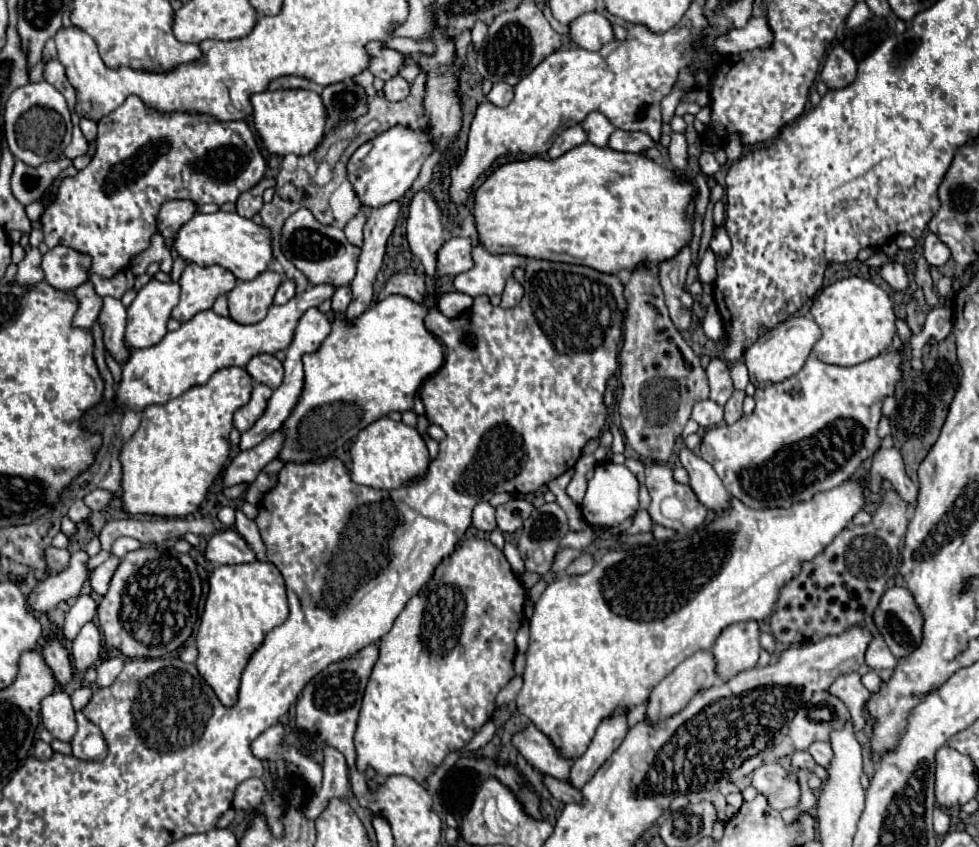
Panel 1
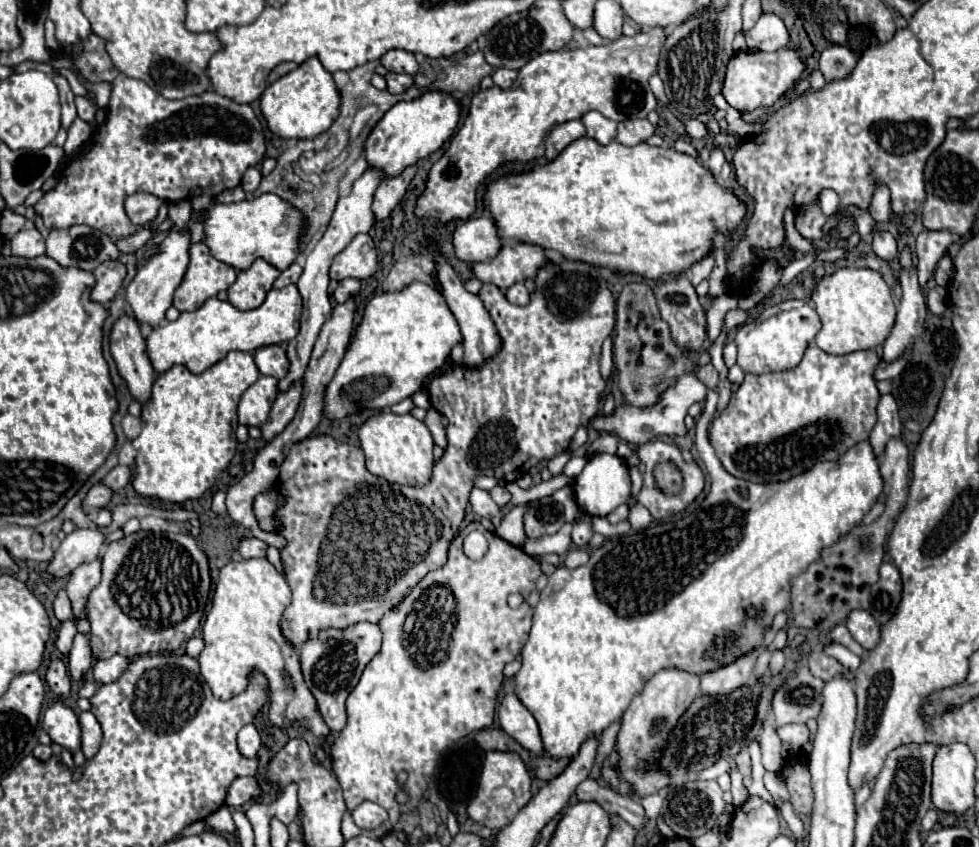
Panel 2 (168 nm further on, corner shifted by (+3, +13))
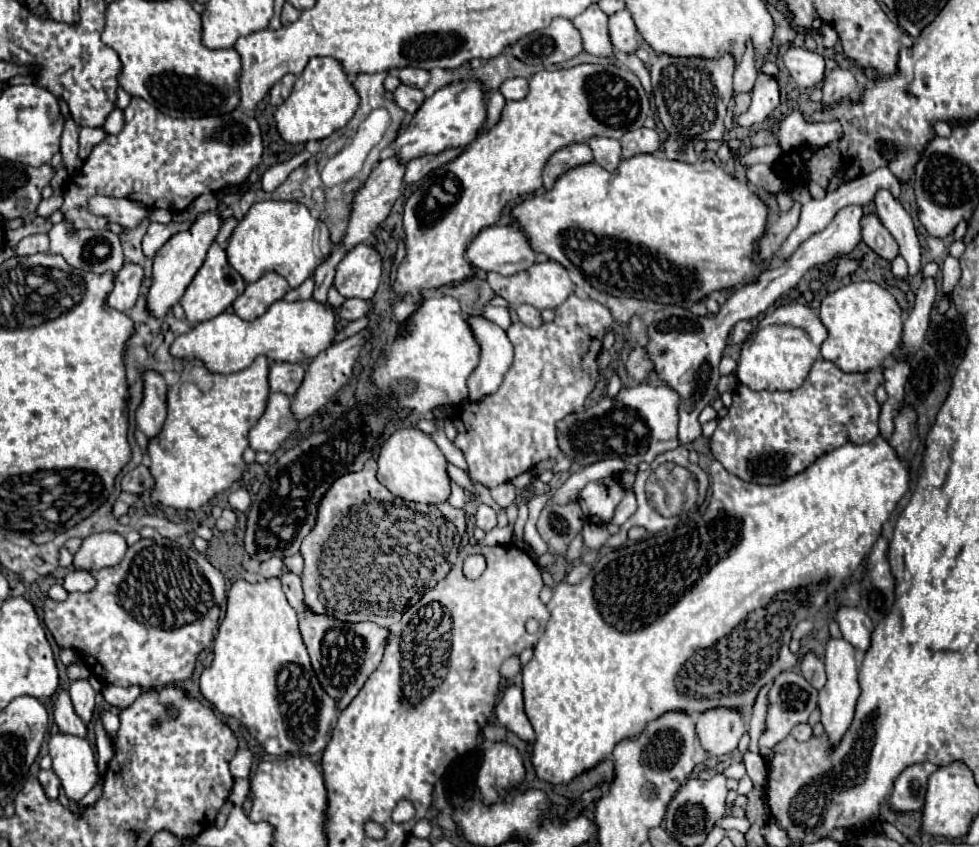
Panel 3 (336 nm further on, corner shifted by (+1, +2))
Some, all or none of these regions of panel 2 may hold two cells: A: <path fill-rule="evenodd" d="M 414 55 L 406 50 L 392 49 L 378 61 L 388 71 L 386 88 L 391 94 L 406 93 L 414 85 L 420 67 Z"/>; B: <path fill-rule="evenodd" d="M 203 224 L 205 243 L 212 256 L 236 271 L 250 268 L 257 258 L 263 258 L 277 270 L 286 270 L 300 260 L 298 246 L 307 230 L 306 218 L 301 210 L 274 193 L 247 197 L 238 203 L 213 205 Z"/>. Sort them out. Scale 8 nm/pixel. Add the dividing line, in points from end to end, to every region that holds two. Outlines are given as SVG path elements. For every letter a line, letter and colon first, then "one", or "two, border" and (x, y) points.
A: two, border (388, 73), (390, 71), (403, 72), (409, 73), (414, 77)
B: one

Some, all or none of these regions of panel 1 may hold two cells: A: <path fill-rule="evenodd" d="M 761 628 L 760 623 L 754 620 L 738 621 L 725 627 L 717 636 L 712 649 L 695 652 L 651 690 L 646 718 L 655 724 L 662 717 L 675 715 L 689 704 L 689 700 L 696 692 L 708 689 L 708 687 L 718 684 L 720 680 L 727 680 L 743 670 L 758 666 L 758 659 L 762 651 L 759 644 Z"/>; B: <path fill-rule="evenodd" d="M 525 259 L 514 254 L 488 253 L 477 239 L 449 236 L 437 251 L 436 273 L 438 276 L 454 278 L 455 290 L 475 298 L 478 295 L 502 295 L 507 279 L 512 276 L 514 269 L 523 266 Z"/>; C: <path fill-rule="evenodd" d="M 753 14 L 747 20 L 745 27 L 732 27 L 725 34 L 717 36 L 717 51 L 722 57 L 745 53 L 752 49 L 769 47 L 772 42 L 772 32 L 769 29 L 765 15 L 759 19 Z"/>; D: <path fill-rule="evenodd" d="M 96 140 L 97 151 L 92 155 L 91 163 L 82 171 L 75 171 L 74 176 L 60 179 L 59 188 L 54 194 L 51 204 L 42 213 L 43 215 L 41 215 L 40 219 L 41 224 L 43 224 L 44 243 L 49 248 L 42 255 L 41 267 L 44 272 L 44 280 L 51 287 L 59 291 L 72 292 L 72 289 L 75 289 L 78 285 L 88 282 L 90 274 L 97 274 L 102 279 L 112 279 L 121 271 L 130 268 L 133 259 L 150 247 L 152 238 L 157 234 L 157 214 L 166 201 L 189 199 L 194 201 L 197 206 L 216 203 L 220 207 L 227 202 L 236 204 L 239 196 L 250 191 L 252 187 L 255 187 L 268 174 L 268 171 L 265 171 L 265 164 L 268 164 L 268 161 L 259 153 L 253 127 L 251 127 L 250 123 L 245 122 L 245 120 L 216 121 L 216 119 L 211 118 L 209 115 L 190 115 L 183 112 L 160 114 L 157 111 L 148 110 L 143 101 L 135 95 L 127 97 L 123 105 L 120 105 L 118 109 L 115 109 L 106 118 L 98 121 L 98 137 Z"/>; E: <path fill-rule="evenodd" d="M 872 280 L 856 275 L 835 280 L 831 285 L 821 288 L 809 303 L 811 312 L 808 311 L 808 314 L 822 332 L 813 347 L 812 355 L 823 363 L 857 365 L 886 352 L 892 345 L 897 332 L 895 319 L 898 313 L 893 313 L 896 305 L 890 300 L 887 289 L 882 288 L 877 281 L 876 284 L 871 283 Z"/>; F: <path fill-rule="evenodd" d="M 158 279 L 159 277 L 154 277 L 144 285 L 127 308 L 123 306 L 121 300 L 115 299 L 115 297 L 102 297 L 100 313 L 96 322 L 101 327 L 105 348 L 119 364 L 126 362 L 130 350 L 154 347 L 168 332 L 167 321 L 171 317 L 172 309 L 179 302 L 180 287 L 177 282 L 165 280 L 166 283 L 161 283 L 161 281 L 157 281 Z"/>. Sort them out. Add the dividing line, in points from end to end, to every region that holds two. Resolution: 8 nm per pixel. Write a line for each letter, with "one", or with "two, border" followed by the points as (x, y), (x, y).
A: two, border (712, 649), (716, 663), (715, 669), (720, 679)
B: two, border (473, 239), (470, 250), (471, 265), (467, 270), (459, 272), (454, 278)
C: one
D: two, border (49, 249), (64, 244), (83, 252), (90, 258), (90, 273)
E: one
F: two, border (126, 308), (123, 343), (130, 349)

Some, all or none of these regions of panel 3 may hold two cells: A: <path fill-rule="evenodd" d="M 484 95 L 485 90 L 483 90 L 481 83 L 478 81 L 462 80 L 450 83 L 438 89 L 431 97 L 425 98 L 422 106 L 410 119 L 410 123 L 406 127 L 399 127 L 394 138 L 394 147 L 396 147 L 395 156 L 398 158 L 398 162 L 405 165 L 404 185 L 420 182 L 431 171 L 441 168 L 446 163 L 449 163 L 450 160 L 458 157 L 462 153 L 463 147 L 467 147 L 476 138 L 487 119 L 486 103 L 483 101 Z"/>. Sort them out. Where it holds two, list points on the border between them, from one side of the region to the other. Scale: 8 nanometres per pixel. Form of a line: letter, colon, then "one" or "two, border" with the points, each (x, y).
A: two, border (462, 148), (447, 148), (437, 154), (418, 156), (412, 158), (405, 166)

